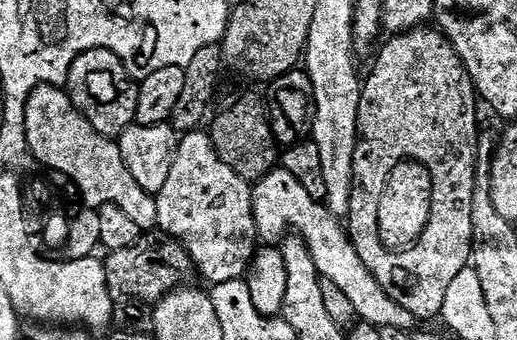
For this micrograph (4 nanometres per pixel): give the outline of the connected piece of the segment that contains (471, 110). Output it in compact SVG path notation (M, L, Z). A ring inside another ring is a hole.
M420 27L411 30L409 33L392 36L387 40L391 41L385 42L386 40L384 40L382 42L382 45L384 44L383 50L380 51L379 58L376 59L375 66L371 69L371 74L368 77L366 74L363 81L363 94L361 95L359 122L357 123L359 138L357 139L357 147L353 155L353 191L351 192L351 199L349 201L349 211L345 218L345 228L348 237L350 237L353 243L353 247L357 251L357 255L361 259L361 263L365 263L365 267L369 267L373 279L377 279L377 283L383 288L385 295L389 295L389 299L393 299L401 307L405 307L405 311L409 311L416 319L423 319L423 317L438 318L442 314L445 294L449 292L449 287L453 284L454 277L461 275L461 271L468 268L473 261L473 250L475 247L473 195L475 194L475 170L479 163L479 143L481 140L481 132L479 133L479 109L481 110L481 105L477 100L475 84L465 67L465 63L461 59L461 55L457 55L457 51L453 47L451 40L438 28ZM403 161L416 161L419 164L423 164L432 173L432 215L428 226L425 227L424 234L421 235L415 246L403 252L391 252L382 245L381 235L378 234L378 211L380 210L382 193L389 183L390 173Z

